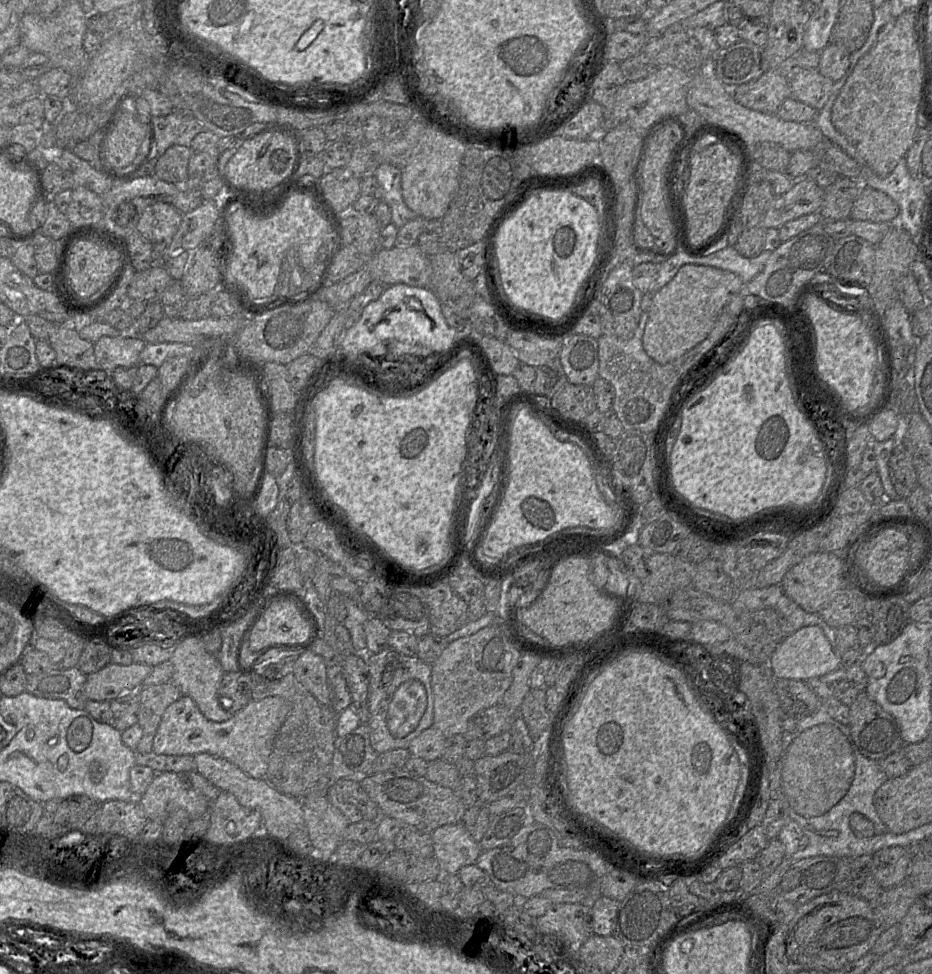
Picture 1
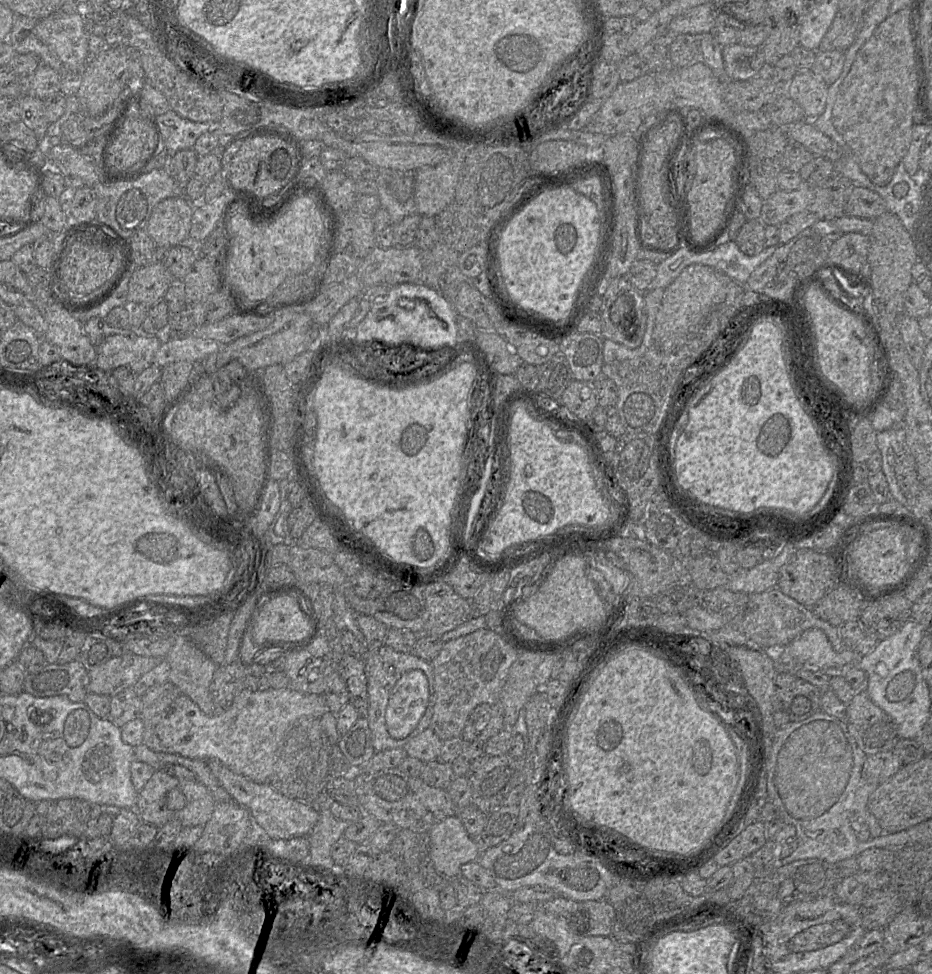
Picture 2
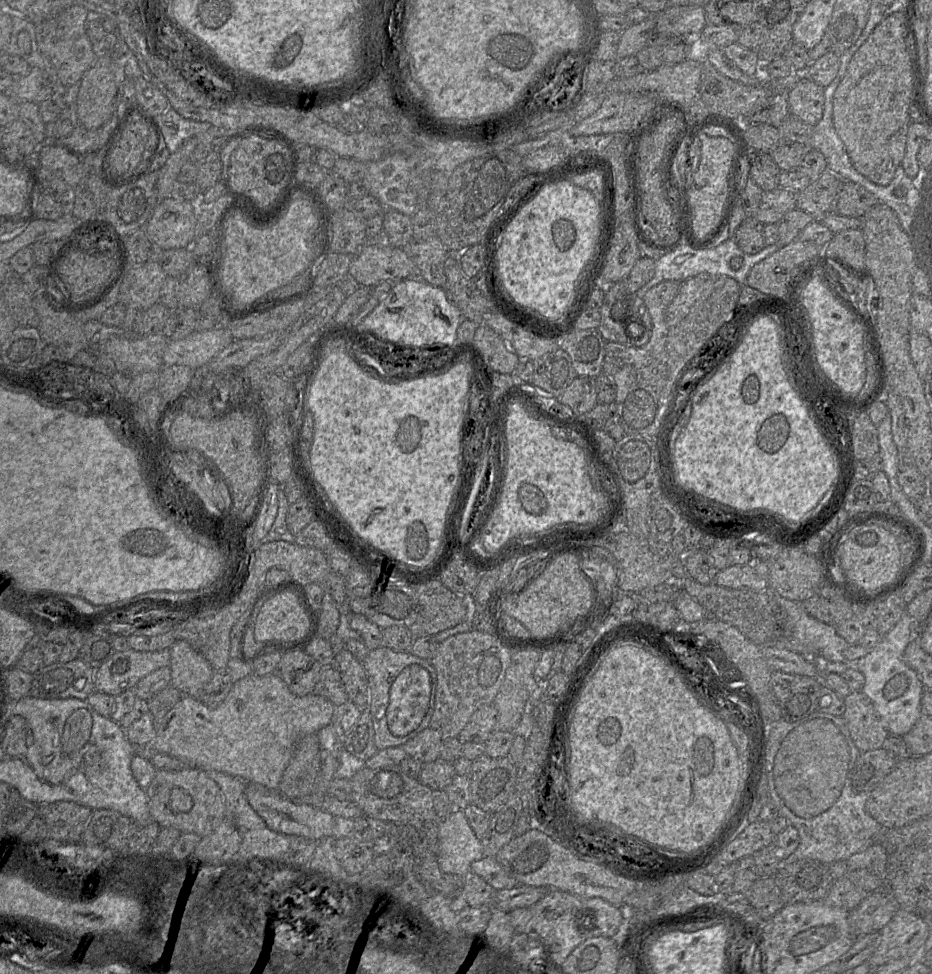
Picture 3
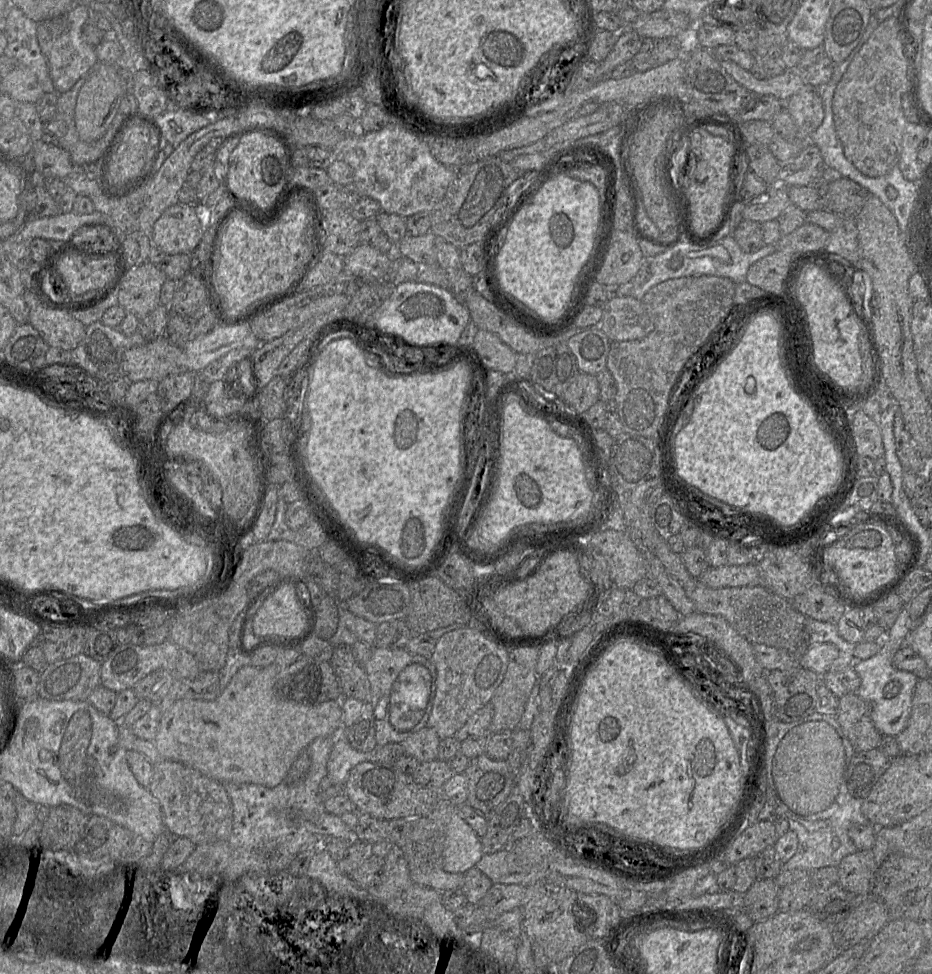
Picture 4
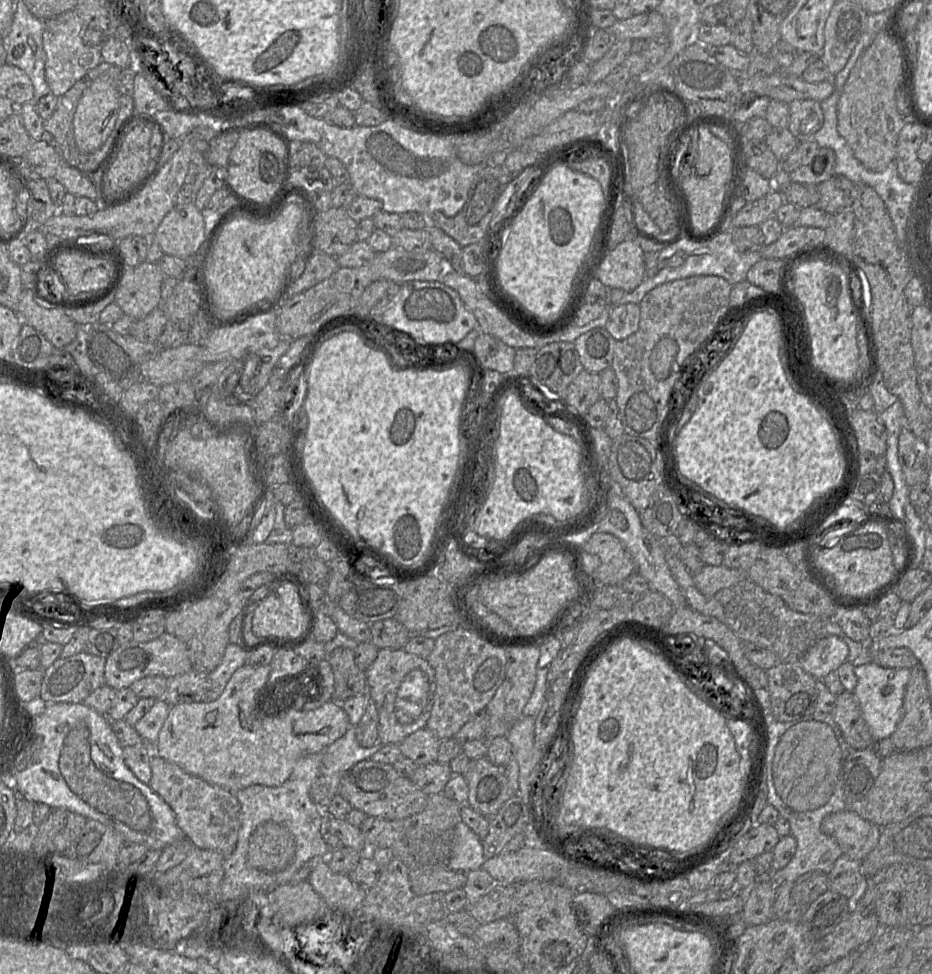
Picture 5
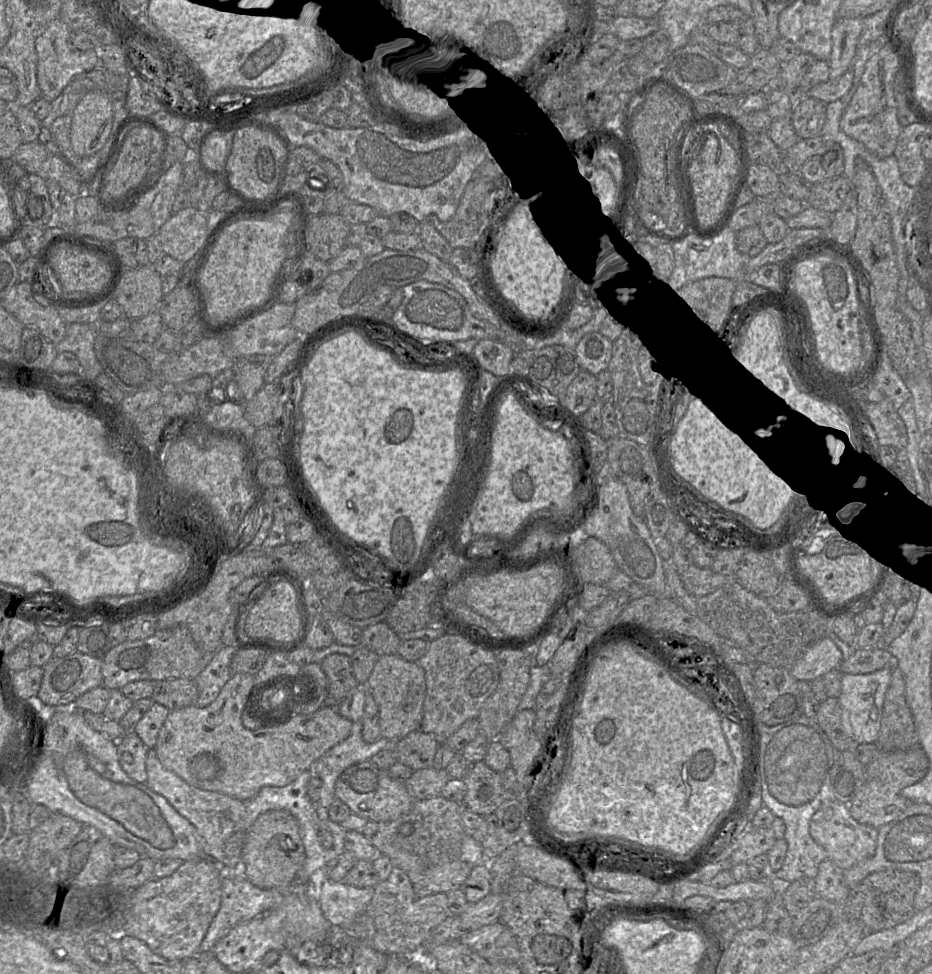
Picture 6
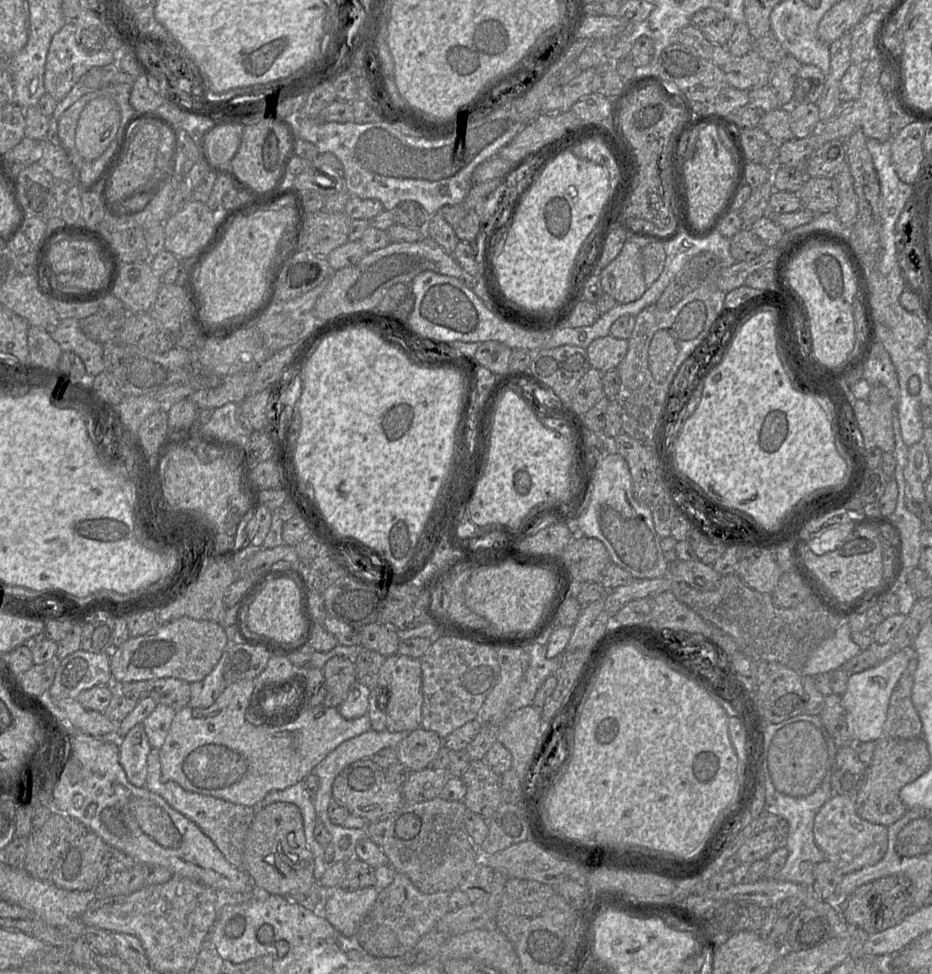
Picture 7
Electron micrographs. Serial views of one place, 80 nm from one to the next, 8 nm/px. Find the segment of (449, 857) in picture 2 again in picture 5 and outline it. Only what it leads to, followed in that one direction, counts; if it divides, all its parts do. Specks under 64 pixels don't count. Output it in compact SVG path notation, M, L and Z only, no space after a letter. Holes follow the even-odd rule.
M460 821L454 830L454 845L450 853L449 867L469 873L482 868L485 860L482 840L468 825Z

